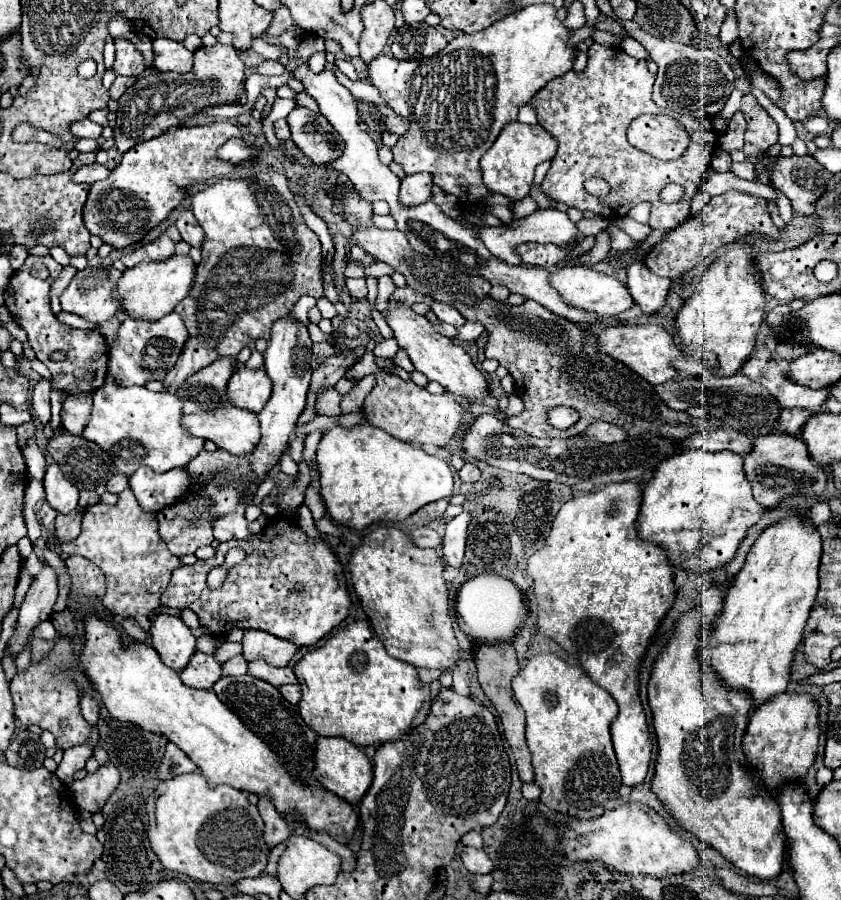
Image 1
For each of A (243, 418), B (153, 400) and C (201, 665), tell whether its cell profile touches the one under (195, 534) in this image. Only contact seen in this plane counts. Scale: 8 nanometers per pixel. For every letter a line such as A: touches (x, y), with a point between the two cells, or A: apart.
A: touches (232, 452)
B: touches (193, 458)
C: apart

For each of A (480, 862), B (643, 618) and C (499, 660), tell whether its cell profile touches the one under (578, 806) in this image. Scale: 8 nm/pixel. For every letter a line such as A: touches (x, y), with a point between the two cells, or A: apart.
A: apart
B: touches (612, 722)
C: touches (525, 723)

